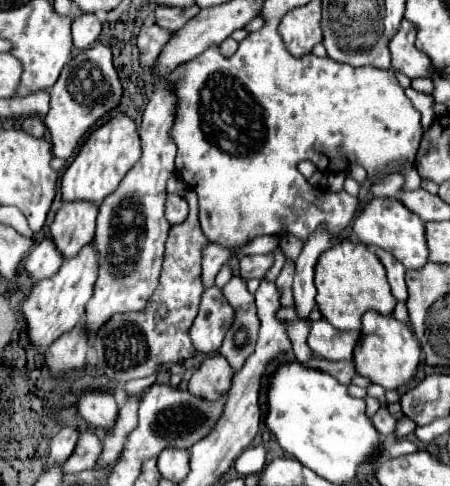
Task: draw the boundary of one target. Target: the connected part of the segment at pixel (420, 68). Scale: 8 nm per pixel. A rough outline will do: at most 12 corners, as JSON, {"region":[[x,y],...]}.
{"region":[[401,21],[391,39],[393,71],[409,79],[433,75],[431,59],[415,47],[415,27]]}

